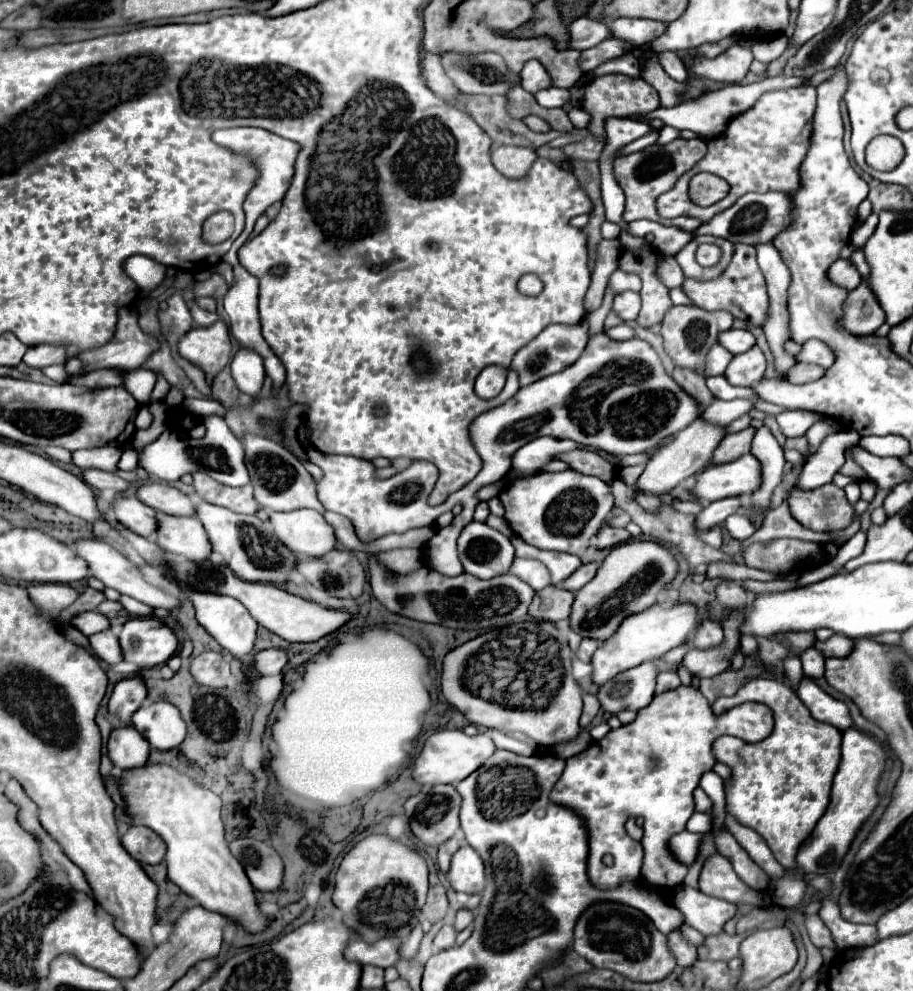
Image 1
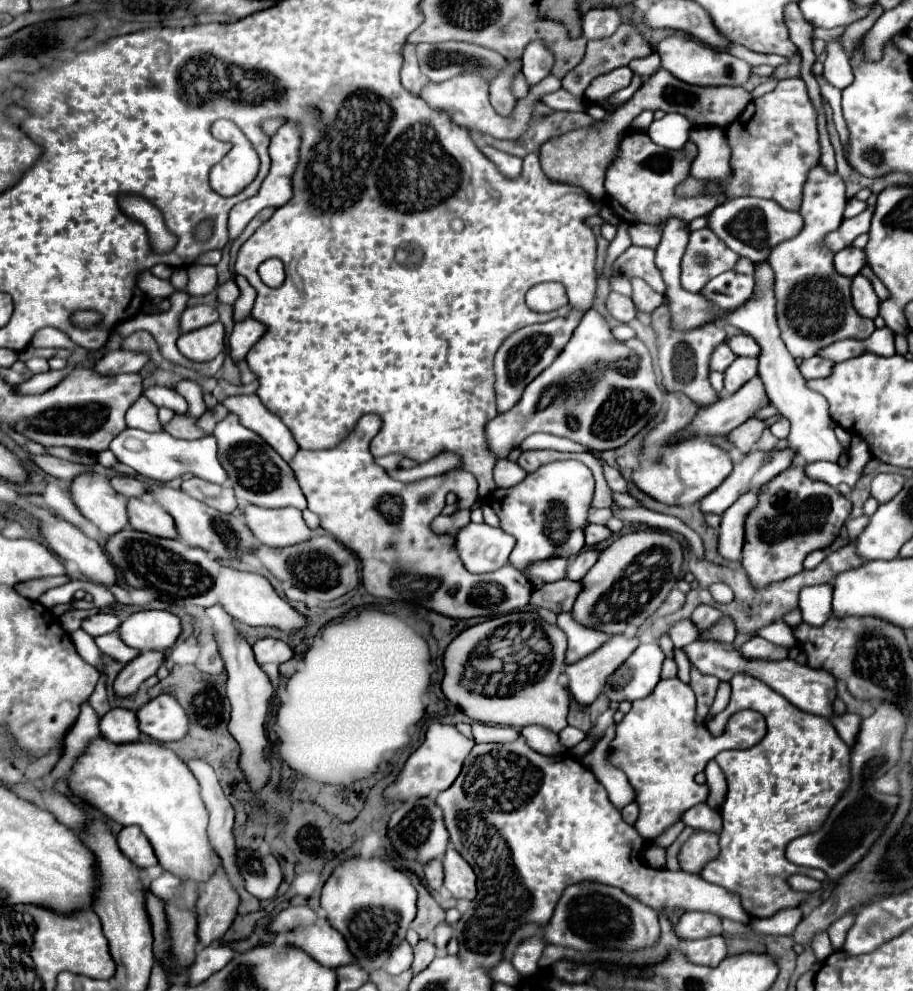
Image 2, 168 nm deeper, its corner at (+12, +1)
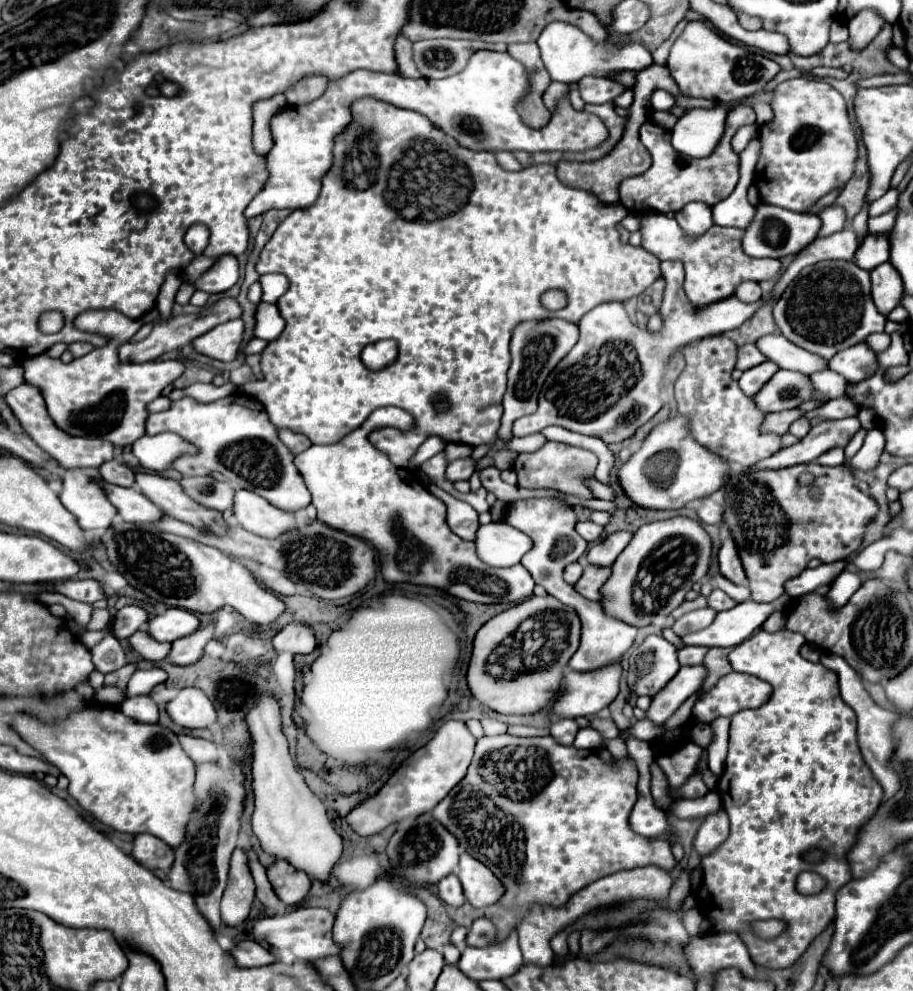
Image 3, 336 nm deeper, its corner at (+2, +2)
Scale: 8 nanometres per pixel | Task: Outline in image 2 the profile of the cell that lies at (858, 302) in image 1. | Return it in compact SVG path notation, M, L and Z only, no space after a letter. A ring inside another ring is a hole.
M862 273L854 275L854 281L852 281L852 303L854 303L856 311L858 311L862 317L874 319L874 317L878 315L880 299L878 299L878 295L876 295L874 289L872 289L870 279L864 277Z

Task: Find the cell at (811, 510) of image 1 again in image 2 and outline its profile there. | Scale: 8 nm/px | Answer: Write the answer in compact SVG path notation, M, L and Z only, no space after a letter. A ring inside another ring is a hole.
M792 465L788 471L782 471L772 481L768 481L768 485L762 485L758 489L758 503L752 509L752 513L746 515L744 521L744 547L742 547L740 563L748 573L748 579L758 589L762 589L764 585L770 585L770 581L784 581L800 573L804 569L802 561L808 553L816 549L826 551L834 543L850 511L852 511L852 503L844 495L840 495L834 487L824 485L822 481L808 481L808 477L804 477L802 467Z

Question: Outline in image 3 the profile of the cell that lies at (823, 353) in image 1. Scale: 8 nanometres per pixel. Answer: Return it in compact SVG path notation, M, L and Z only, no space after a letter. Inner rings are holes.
M876 332L876 334L870 334L864 342L868 344L868 348L870 348L872 352L884 352L884 350L890 346L890 334L886 334L886 332Z

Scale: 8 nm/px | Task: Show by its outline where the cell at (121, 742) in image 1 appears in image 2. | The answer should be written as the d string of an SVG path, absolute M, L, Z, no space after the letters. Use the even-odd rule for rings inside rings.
M110 709L102 719L100 719L100 733L116 743L130 743L138 741L140 729L138 729L138 717L136 711L130 709Z

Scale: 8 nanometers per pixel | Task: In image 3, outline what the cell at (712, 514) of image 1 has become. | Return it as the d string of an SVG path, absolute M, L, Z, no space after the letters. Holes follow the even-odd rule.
M856 416L852 418L842 418L842 420L828 420L820 422L810 428L810 432L796 444L780 448L776 454L756 462L750 466L752 470L780 470L796 464L806 464L814 462L820 454L834 446L846 446L850 436L860 430L860 422Z

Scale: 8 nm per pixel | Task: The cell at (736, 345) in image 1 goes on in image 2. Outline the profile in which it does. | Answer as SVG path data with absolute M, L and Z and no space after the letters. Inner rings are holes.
M736 335L736 337L730 337L726 341L734 353L738 353L740 357L758 357L760 355L760 345L750 337L750 335Z

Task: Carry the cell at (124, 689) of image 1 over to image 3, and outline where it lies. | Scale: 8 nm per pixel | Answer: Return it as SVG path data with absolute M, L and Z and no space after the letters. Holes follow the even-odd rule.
M212 624L206 628L200 628L192 636L186 636L186 638L172 642L172 648L170 648L166 660L172 664L178 664L178 666L192 664L202 656L206 642L212 638L214 638L214 626Z

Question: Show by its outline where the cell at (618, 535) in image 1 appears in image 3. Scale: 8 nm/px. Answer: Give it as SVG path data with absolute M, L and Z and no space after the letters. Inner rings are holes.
M578 522L576 528L578 528L578 534L588 542L594 542L604 534L604 526L594 524L594 522Z

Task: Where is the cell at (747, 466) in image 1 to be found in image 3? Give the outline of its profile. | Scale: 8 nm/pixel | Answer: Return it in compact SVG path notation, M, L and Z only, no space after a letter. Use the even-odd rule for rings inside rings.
M678 414L658 424L644 440L642 448L620 468L624 492L642 508L680 510L696 498L706 498L726 482L728 462L702 446L690 432L690 420Z

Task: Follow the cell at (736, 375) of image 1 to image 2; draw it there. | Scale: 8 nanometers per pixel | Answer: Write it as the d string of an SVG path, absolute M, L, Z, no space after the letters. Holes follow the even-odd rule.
M738 357L726 371L724 371L724 393L736 393L746 381L758 375L758 359L752 357Z

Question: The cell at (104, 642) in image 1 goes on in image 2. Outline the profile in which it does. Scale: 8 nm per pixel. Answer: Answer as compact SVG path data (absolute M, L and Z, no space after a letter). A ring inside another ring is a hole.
M108 633L108 635L102 635L102 637L96 637L96 645L100 647L100 651L104 655L110 655L112 659L122 661L122 663L130 663L134 657L140 655L138 649L124 645L124 641L120 639L118 633Z

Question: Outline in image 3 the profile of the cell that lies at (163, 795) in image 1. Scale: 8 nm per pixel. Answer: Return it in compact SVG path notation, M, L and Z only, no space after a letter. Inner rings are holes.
M86 706L82 712L74 712L70 718L58 724L40 724L38 720L26 714L12 714L8 722L14 730L20 732L22 740L32 744L44 758L54 764L68 780L68 792L78 800L78 804L88 810L102 824L128 834L148 832L164 840L172 850L176 850L186 838L186 828L196 812L194 796L194 778L196 768L192 760L184 754L178 736L168 728L158 724L138 724L122 716L120 708L112 706Z

